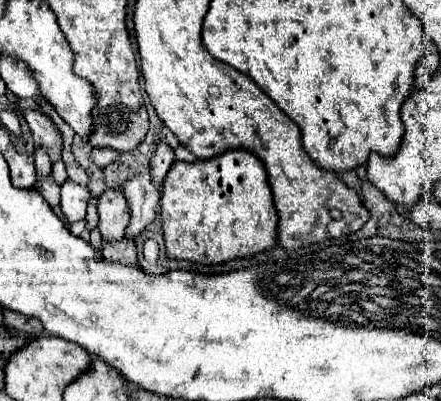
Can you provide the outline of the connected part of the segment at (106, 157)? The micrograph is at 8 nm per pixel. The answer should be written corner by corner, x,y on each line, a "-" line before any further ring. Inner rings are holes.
94,148
88,156
90,156
90,160
92,160
98,168
106,168
110,162
114,162
114,158
118,156
118,152
106,150
106,148
104,148
104,150
96,150
96,148

